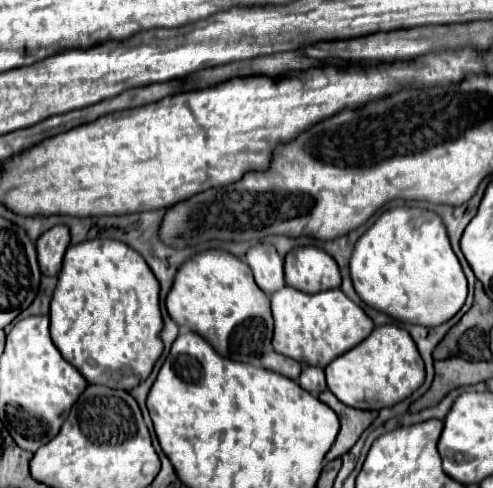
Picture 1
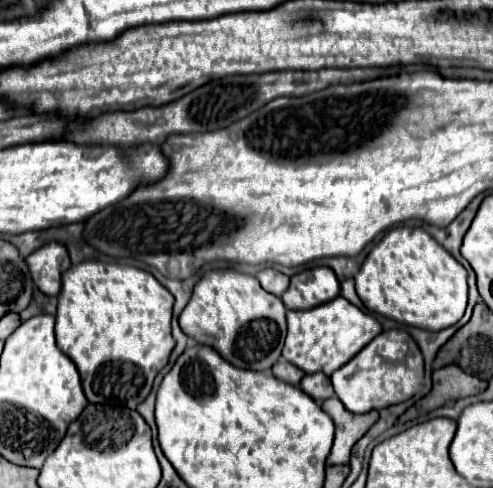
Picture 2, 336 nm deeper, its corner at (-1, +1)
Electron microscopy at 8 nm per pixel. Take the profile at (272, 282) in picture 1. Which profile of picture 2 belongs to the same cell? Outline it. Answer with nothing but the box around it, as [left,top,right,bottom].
[256,268,290,296]

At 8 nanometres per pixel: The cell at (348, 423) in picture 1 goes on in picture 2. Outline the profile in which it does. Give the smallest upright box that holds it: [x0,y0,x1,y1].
[322,396,378,466]

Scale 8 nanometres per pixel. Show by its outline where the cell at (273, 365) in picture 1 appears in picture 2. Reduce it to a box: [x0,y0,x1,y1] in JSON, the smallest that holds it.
[272,358,304,386]

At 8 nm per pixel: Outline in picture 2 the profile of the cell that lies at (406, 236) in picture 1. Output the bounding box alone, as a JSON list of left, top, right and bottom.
[354,226,468,330]

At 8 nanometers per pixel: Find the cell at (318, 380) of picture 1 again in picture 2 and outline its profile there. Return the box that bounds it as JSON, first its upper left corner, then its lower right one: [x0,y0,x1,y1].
[300,372,334,404]

